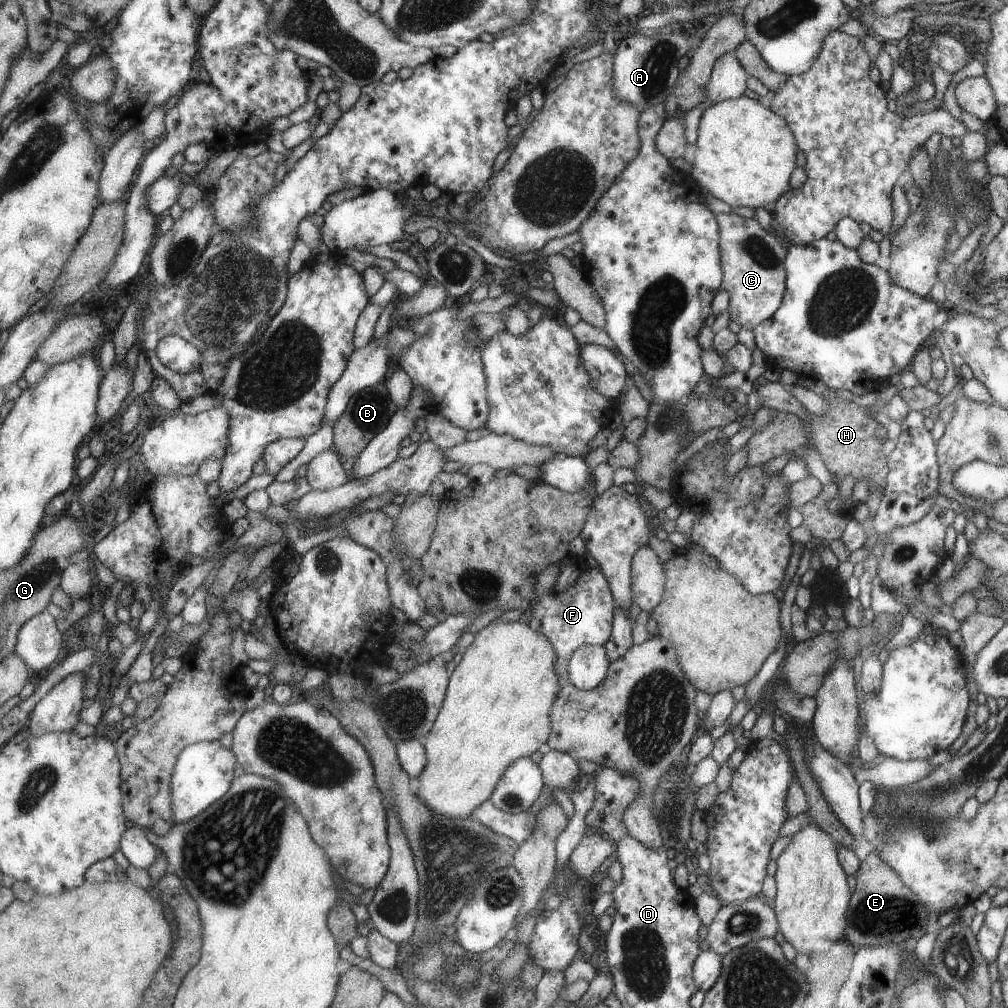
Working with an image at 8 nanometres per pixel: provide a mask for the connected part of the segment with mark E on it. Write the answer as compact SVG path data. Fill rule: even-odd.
M871 851L859 862L854 878L856 884L849 899L848 926L845 927L845 938L853 946L903 944L907 939L917 941L926 933L928 909L875 852Z

